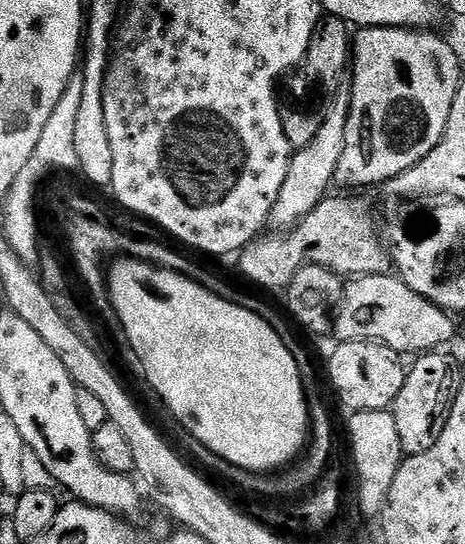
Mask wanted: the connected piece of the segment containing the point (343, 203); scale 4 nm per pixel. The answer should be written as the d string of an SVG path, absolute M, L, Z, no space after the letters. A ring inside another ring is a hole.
M326 196L298 225L284 235L277 235L281 237L265 235L252 245L246 245L239 254L242 275L265 289L284 291L289 288L293 276L308 265L327 267L342 279L388 274L391 258L379 236L378 226L377 229L373 226L368 207L349 197L333 196Z

